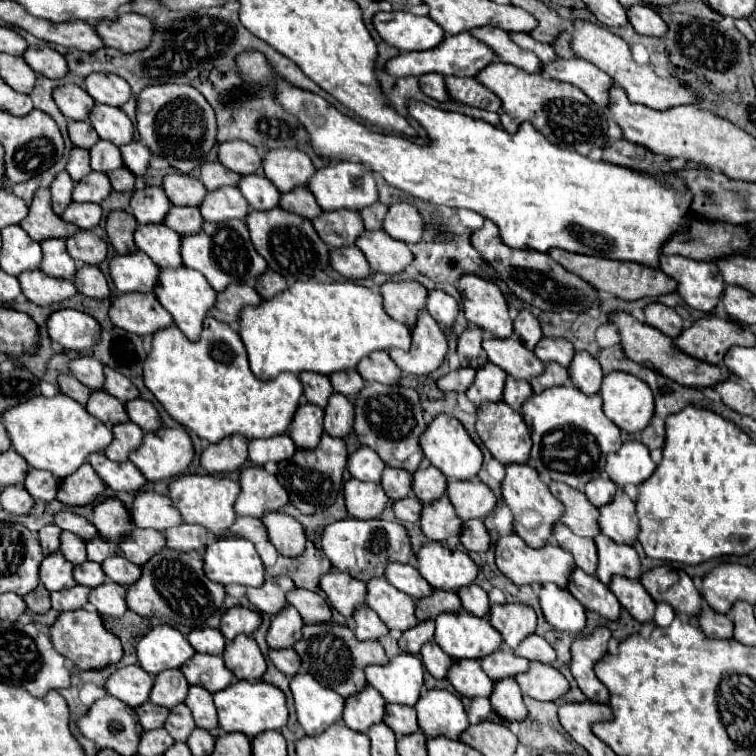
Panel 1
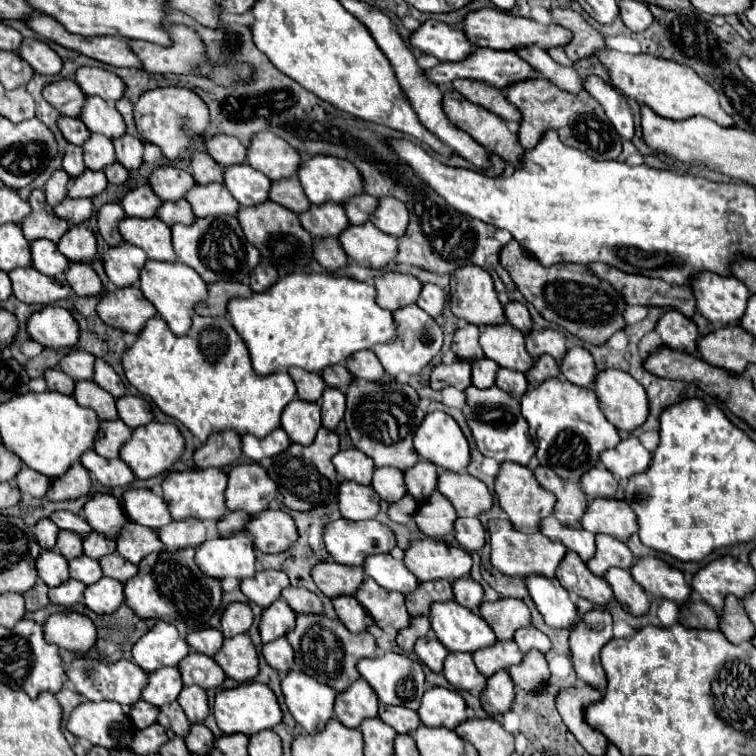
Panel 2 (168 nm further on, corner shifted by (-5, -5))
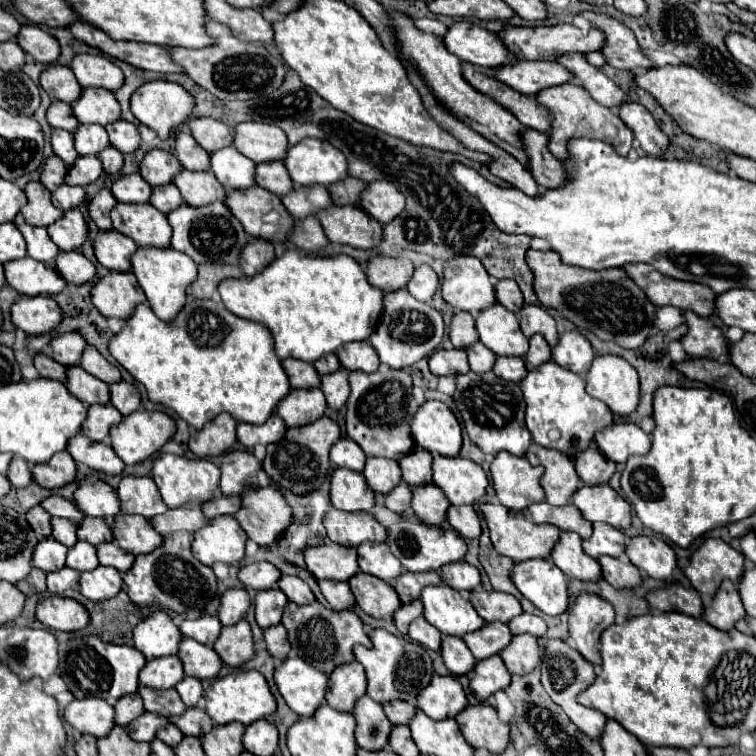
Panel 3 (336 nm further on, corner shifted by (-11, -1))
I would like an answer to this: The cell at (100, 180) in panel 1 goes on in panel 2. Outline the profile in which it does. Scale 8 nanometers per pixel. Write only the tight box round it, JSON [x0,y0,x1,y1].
[67,170,107,198]

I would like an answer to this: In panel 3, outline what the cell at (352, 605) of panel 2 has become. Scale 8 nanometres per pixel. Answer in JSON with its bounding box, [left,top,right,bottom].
[319,580,355,610]

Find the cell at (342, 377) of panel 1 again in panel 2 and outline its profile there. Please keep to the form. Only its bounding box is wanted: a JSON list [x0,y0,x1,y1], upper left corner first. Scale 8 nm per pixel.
[321,364,353,388]

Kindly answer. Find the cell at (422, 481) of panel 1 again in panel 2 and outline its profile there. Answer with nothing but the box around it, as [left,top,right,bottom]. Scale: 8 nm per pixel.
[403,460,437,500]

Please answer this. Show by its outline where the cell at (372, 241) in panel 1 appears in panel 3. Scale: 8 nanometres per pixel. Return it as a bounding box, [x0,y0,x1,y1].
[317,206,383,248]

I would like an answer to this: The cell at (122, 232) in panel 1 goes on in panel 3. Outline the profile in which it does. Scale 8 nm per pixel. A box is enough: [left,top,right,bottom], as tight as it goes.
[89,190,117,232]

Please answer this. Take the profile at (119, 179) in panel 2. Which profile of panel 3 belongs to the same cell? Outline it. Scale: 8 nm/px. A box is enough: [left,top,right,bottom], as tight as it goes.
[99,148,123,174]

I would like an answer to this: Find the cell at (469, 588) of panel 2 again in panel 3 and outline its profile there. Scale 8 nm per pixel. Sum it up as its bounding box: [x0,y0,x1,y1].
[439,562,481,592]

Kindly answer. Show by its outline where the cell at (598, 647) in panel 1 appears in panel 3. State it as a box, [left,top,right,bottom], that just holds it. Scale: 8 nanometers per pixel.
[569,594,615,666]

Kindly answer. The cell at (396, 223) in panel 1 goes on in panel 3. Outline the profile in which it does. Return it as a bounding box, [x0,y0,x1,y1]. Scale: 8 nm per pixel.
[361,180,405,224]

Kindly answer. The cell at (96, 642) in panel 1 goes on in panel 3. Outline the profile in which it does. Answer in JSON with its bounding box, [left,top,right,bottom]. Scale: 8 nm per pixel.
[37,596,89,632]

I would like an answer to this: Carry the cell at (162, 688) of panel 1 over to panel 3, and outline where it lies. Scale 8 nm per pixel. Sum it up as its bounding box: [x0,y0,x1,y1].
[139,656,185,688]

